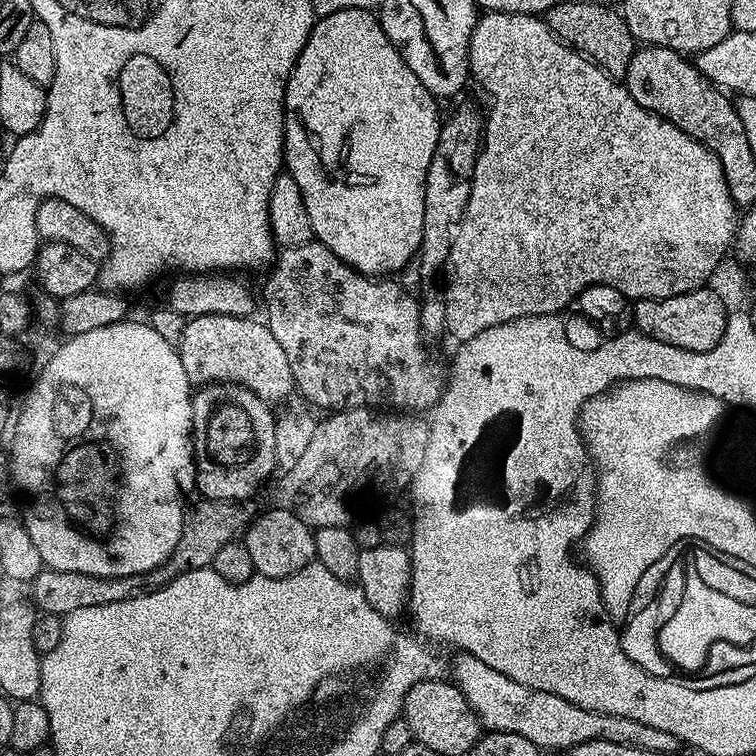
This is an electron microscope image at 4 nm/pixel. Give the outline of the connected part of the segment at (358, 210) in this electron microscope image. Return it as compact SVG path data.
M351 8L350 10L338 10L329 16L322 16L312 25L312 33L306 42L306 46L302 46L302 54L298 54L294 70L288 79L288 85L284 91L284 168L287 175L294 178L294 182L298 182L298 190L302 190L302 202L306 202L306 214L310 214L310 226L312 234L320 243L325 244L330 250L334 250L334 254L338 254L338 258L342 258L344 264L348 264L354 271L360 272L363 276L374 276L377 278L387 277L389 274L395 273L406 267L407 262L415 257L420 251L420 243L422 242L422 210L424 209L424 183L426 182L426 170L430 170L430 158L434 158L434 146L438 146L438 134L440 133L440 125L442 123L442 115L436 109L438 104L437 97L430 94L430 90L426 90L426 86L422 86L422 82L418 82L418 74L414 74L414 70L410 70L410 66L404 61L404 55L400 53L400 49L395 44L391 44L386 38L386 34L382 30L377 13L367 8Z

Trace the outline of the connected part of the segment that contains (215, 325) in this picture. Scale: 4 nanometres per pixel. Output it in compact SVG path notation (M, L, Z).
M194 316L185 323L178 341L182 358L182 370L194 386L213 382L241 384L246 390L258 394L269 406L293 395L296 383L286 362L286 353L274 334L270 334L267 323L246 316Z

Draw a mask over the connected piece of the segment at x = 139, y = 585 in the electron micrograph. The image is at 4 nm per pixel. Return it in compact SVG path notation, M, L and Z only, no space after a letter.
M255 499L250 500L209 500L199 501L196 509L191 509L186 520L184 534L180 546L173 556L162 566L150 570L142 576L91 576L90 574L74 574L73 572L56 572L45 567L30 582L32 595L30 600L35 605L37 613L48 618L63 618L74 610L82 610L86 606L106 606L106 602L122 602L126 598L140 596L143 592L152 592L156 588L166 586L175 578L181 576L189 568L206 568L211 565L214 554L222 550L230 542L240 540L248 527L261 515L262 508L256 505Z

